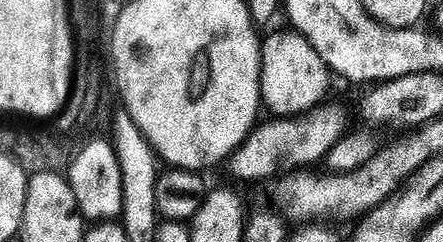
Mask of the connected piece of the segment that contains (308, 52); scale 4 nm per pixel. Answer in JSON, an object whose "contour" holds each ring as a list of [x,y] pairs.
{"contour":[[[293,30],[274,32],[261,41],[262,104],[270,107],[275,117],[300,116],[321,105],[330,88],[332,73],[303,36]]]}

